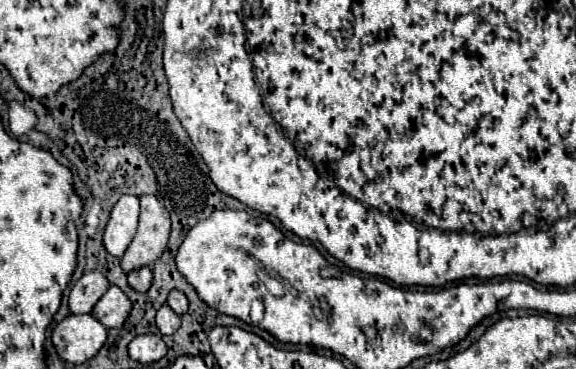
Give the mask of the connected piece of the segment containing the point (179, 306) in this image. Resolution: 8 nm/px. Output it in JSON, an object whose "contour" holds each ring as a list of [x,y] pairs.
{"contour":[[[173,289],[173,291],[169,293],[167,305],[169,305],[177,315],[183,315],[183,313],[187,311],[187,307],[189,307],[189,301],[187,301],[187,297],[185,297],[185,293],[183,293],[183,291]]]}

